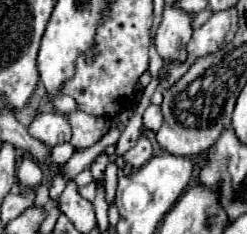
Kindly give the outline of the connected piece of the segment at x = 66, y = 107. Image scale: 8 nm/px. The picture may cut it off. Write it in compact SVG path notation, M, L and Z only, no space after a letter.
M61 95L61 97L53 99L53 105L55 105L57 111L61 111L63 115L67 115L67 113L75 113L75 111L77 111L77 103L75 103L75 99L69 97L69 95Z

